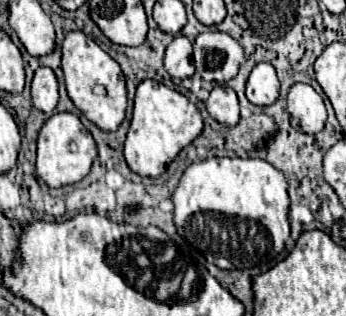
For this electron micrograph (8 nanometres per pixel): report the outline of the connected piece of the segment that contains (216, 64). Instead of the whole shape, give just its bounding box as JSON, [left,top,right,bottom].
[194,32,244,82]

